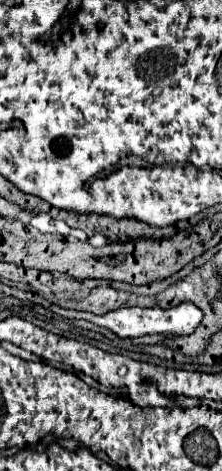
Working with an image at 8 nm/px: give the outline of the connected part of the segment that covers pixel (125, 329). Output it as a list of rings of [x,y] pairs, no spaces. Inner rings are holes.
[[[182,302],[182,304],[178,304],[174,308],[166,308],[166,310],[158,308],[158,306],[156,308],[122,308],[122,310],[102,314],[102,316],[88,314],[88,312],[74,312],[74,310],[63,309],[55,304],[52,306],[52,310],[63,318],[88,320],[92,324],[104,326],[120,338],[134,338],[134,336],[144,336],[144,334],[164,334],[164,336],[174,336],[174,338],[190,336],[196,332],[196,328],[200,326],[200,322],[204,318],[204,312],[192,302]]]

